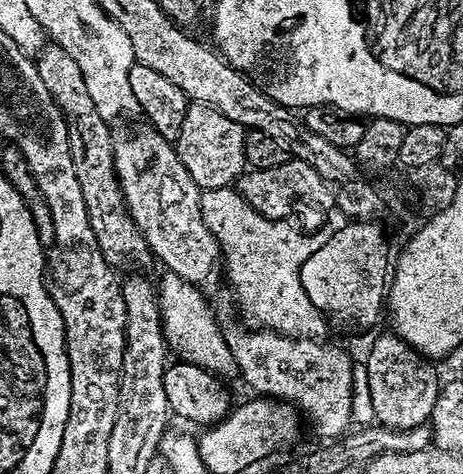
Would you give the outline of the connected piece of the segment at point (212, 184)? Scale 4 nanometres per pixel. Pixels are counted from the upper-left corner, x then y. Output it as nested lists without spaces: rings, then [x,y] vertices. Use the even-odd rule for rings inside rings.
[[[187,105],[184,124],[176,143],[178,159],[188,168],[188,176],[196,180],[199,190],[215,190],[221,186],[237,183],[247,169],[244,156],[246,130],[236,120],[216,112],[216,108]]]

